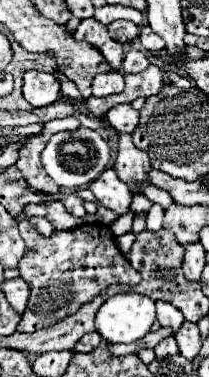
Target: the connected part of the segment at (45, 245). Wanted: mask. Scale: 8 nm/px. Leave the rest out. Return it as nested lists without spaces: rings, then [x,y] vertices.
[[[24,218],[18,222],[18,230],[26,242],[26,254],[18,264],[18,272],[32,290],[18,332],[36,332],[60,322],[68,314],[72,316],[110,284],[136,286],[140,282],[140,274],[124,258],[114,234],[110,234],[110,228],[104,224],[82,224],[74,230],[54,232],[54,236],[42,238],[30,220]]]

